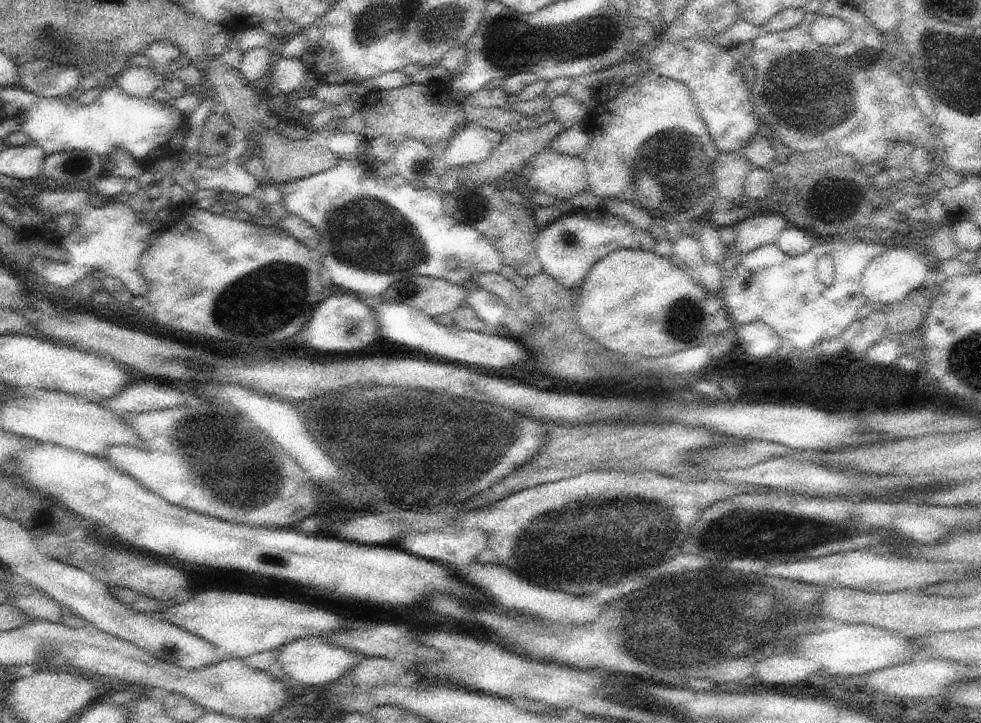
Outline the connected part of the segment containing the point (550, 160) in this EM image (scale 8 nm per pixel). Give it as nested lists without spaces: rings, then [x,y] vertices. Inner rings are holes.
[[[545,148],[531,160],[531,166],[531,178],[521,182],[527,190],[545,192],[559,202],[565,202],[567,198],[589,190],[587,170],[581,158]]]

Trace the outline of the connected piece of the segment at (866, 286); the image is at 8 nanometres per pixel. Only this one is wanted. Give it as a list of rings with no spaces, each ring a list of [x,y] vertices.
[[[905,246],[885,250],[881,256],[873,258],[863,272],[863,278],[861,278],[863,296],[867,298],[869,304],[879,302],[883,306],[903,300],[905,296],[909,296],[913,290],[917,290],[923,284],[923,280],[927,276],[927,266],[925,266],[927,258],[929,258],[929,254],[921,254],[921,252],[905,248]]]

